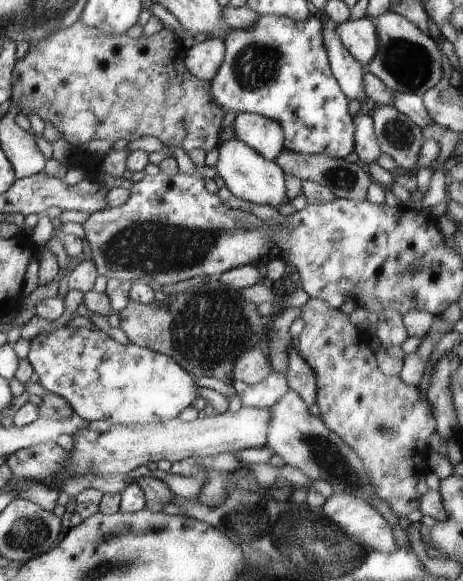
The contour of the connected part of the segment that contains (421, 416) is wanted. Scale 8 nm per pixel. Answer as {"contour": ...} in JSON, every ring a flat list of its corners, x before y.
{"contour":[[311,298,300,307,300,319,304,321,304,328,298,340,294,341,294,346,314,373,320,418,330,431,336,432,357,453,368,471,368,483,376,485,377,496,388,502,394,513,405,521,409,513,420,508,420,493,416,491,416,485,429,472,427,459,432,450,428,445,428,437,437,427,434,425,430,403,422,397,420,387,410,387,400,377,386,377,378,369,375,353,368,347,368,341,360,337,360,331,340,309,334,309,320,299]]}

